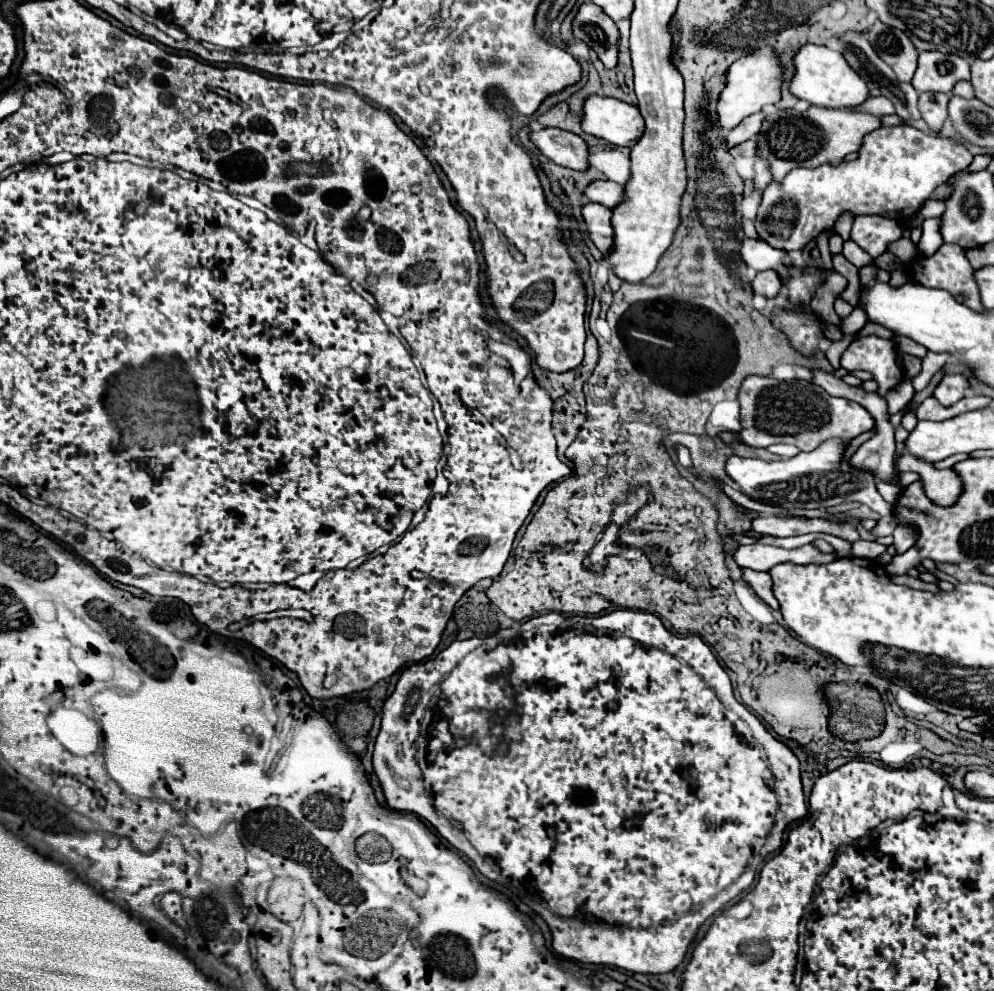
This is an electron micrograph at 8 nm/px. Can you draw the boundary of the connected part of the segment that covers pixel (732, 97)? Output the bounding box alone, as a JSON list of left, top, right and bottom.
[718,46,784,132]

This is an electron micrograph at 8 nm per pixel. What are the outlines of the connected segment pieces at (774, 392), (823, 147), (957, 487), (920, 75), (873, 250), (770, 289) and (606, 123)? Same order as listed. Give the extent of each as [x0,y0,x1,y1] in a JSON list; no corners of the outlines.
[[738,376,874,452],[758,106,880,180],[898,454,962,506],[912,52,970,92],[852,216,902,256],[752,270,782,298],[582,96,644,148]]

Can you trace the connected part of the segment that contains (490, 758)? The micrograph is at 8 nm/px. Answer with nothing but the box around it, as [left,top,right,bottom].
[372,610,808,974]

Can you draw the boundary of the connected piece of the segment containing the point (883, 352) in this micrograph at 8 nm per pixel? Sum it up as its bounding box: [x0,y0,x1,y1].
[840,336,904,396]

